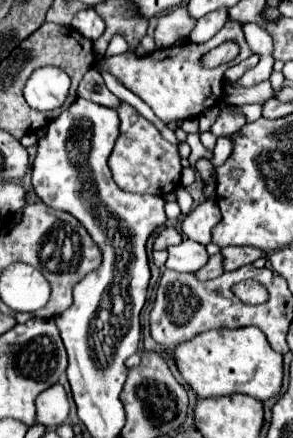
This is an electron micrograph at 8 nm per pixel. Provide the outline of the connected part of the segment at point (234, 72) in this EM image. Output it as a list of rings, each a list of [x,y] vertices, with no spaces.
[[[249,57],[249,59],[245,59],[245,61],[241,61],[241,63],[233,65],[233,67],[229,67],[229,69],[225,71],[225,81],[227,81],[227,83],[235,83],[237,79],[243,77],[243,73],[245,73],[247,69],[251,69],[253,65],[257,65],[257,61],[259,61],[259,57]]]

